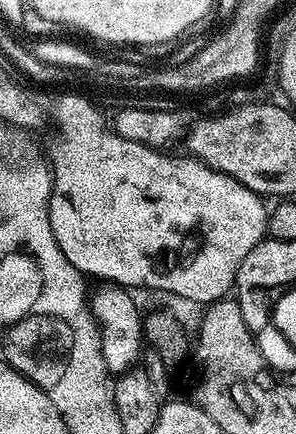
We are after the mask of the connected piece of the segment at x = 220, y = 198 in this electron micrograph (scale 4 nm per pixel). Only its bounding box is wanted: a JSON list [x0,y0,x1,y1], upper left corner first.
[50,94,268,306]

